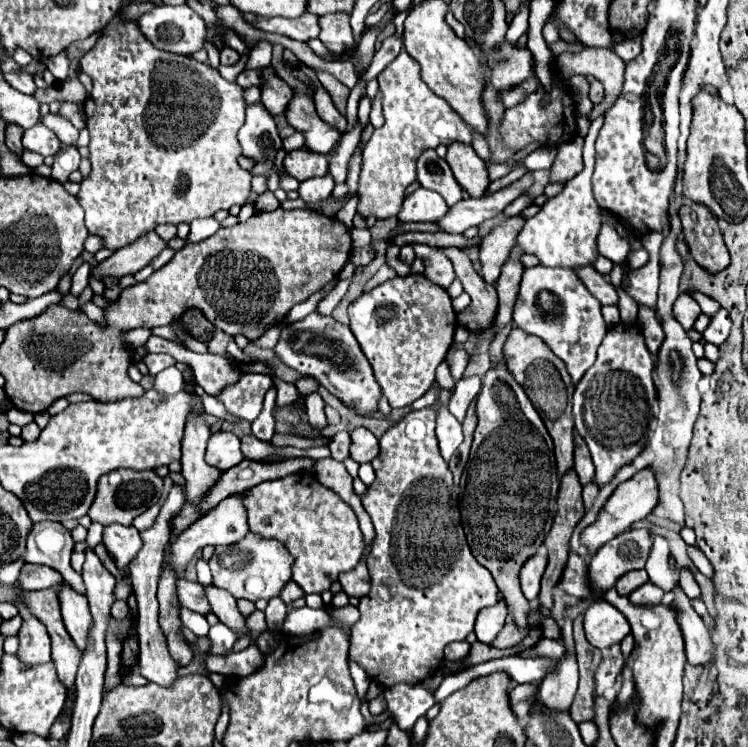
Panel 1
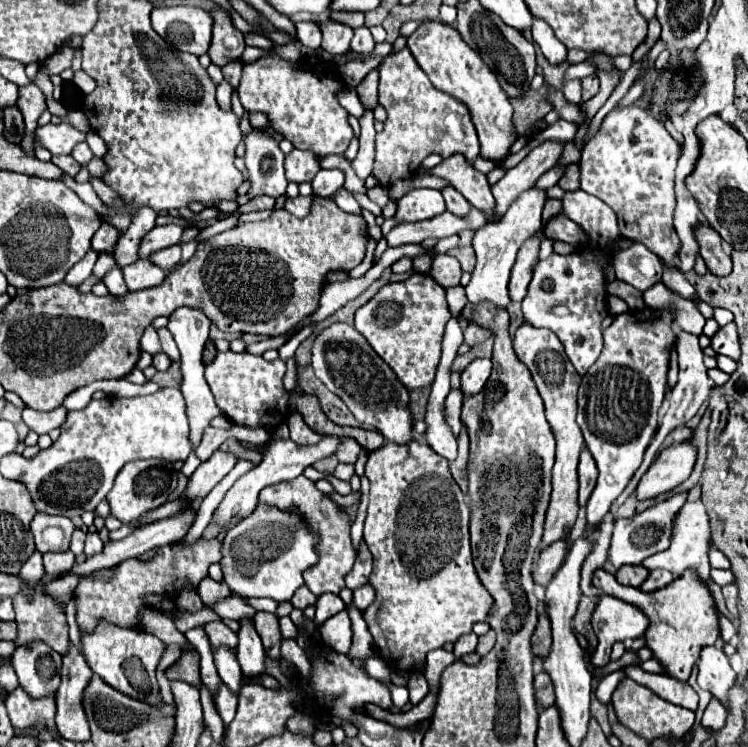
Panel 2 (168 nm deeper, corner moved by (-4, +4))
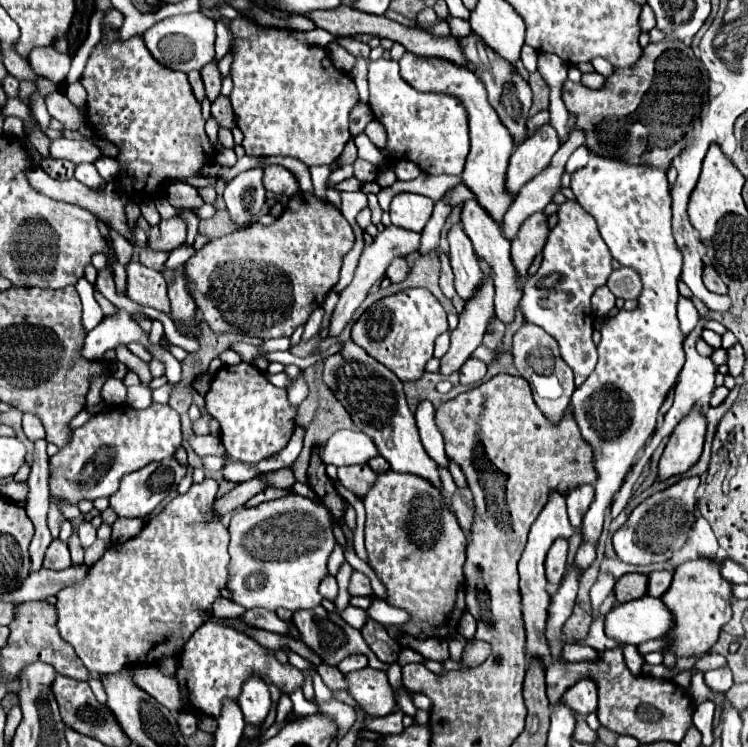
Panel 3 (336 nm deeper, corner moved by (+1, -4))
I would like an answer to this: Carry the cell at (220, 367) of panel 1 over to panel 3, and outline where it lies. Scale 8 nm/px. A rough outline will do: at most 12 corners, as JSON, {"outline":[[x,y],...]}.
{"outline":[[248,362],[222,366],[206,410],[226,452],[260,462],[290,440],[296,408]]}

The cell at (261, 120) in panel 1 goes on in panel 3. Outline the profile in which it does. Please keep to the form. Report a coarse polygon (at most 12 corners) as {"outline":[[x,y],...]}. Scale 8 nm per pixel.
{"outline":[[264,170],[240,172],[224,190],[226,210],[244,228],[266,202]]}

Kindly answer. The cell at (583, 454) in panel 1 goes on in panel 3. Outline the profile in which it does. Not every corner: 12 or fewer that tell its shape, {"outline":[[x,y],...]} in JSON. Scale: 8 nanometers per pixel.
{"outline":[[580,484],[568,492],[570,524],[578,528],[592,502],[592,484]]}

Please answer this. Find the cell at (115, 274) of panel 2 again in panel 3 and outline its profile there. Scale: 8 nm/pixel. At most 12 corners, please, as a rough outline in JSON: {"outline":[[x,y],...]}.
{"outline":[[122,308],[88,332],[82,354],[94,360],[140,342],[158,360],[178,364]]}

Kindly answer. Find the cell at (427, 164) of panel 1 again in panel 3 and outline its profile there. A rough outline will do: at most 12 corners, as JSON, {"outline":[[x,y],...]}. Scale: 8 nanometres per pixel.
{"outline":[[460,222],[450,228],[456,292],[468,300],[482,276]]}

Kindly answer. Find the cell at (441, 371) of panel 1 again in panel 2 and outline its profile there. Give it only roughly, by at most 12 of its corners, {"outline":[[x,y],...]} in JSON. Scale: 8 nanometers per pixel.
{"outline":[[451,390],[445,400],[445,422],[459,438],[461,392]]}

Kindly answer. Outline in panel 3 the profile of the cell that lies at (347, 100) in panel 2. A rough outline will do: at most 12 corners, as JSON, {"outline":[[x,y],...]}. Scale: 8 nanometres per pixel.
{"outline":[[364,134],[354,136],[358,146],[358,158],[372,162],[376,168],[380,164],[382,150],[376,148]]}

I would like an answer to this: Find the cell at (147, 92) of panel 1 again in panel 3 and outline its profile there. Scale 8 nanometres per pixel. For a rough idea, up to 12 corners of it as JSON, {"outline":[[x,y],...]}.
{"outline":[[102,28],[80,78],[118,184],[202,178],[188,76]]}

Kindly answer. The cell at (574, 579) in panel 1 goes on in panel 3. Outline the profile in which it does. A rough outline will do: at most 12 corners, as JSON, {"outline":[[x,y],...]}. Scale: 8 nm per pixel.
{"outline":[[688,560],[660,598],[662,652],[704,656],[730,620],[720,564]]}

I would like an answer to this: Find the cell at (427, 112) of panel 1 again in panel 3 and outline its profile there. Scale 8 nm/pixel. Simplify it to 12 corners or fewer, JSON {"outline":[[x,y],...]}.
{"outline":[[398,62],[368,64],[368,104],[386,160],[462,174],[460,100],[418,92]]}

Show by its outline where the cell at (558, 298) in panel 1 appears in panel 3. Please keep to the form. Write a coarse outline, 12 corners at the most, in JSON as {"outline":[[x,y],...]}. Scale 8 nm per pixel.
{"outline":[[558,206],[544,260],[522,284],[580,386],[598,361],[590,298],[612,256],[596,220]]}

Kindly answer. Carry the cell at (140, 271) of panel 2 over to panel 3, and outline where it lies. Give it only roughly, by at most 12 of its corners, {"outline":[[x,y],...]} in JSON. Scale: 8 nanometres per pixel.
{"outline":[[138,260],[126,266],[126,296],[170,314],[166,280]]}

